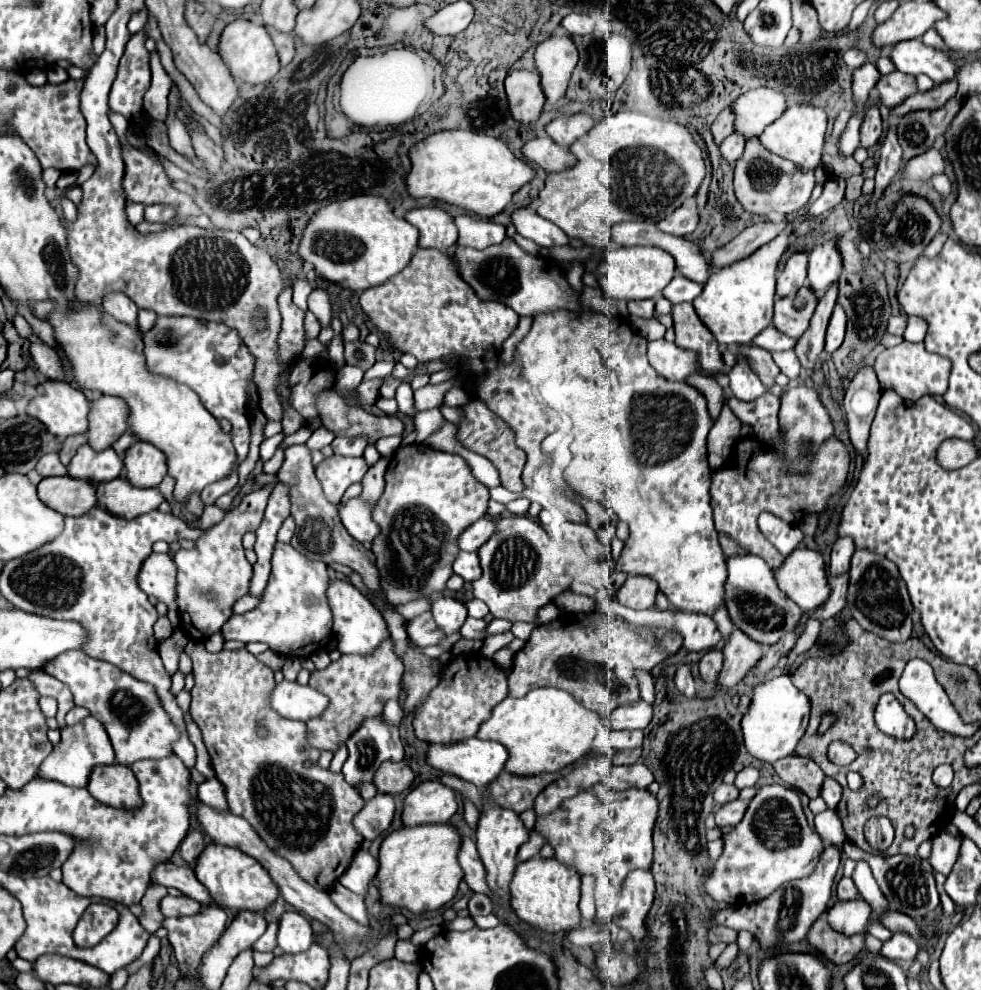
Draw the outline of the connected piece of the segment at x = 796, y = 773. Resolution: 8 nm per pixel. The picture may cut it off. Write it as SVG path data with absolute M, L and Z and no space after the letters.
M790 754L774 762L774 770L786 784L802 790L808 798L820 796L820 784L824 780L824 772L814 760Z

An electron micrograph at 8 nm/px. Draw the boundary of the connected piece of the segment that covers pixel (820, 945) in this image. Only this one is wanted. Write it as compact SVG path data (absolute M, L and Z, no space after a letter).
M820 916L816 924L812 926L808 934L808 942L830 962L834 964L848 964L852 962L864 948L864 934L854 934L846 936L830 928L828 920Z

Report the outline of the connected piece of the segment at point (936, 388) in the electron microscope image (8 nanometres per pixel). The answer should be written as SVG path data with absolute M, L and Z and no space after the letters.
M902 342L878 354L874 364L876 376L882 388L894 388L904 400L918 400L920 396L942 396L948 388L950 360L940 354L932 354L924 348L924 342Z

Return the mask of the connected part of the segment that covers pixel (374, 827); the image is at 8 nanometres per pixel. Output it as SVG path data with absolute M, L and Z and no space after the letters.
M376 794L364 804L364 808L354 816L352 824L366 840L380 836L394 818L394 798L390 794Z

